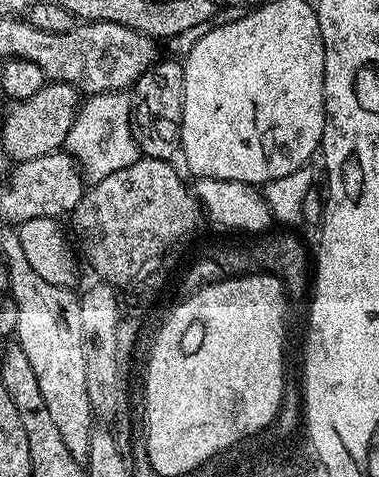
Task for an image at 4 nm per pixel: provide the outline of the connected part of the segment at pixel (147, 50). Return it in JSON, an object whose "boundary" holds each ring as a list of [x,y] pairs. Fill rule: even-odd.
{"boundary":[[[83,21],[69,33],[54,35],[43,31],[41,69],[48,80],[70,83],[91,95],[102,95],[105,91],[123,91],[156,62],[155,47],[156,40],[125,25]]]}

